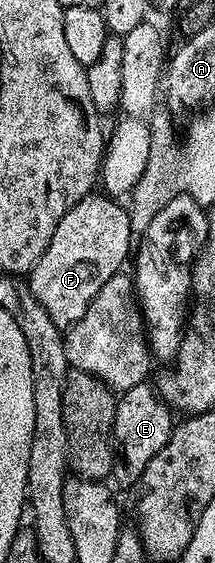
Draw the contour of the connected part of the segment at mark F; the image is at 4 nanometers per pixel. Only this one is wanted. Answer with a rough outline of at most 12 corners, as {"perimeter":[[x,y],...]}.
{"perimeter":[[85,195],[28,273],[68,329],[132,255],[130,213]]}

